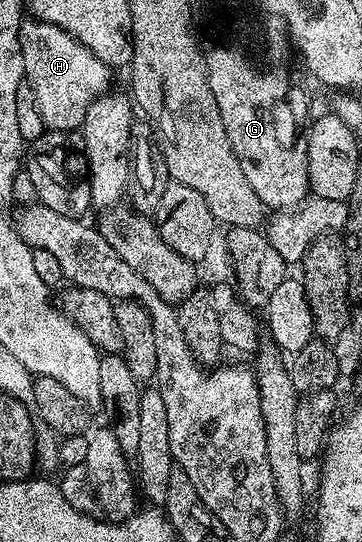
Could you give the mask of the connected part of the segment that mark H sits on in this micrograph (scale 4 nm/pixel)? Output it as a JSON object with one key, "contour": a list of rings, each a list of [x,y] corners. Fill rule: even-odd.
{"contour":[[[23,20],[20,27],[20,47],[24,59],[24,81],[32,87],[32,91],[36,91],[36,103],[40,103],[40,119],[44,119],[47,130],[81,130],[82,120],[90,104],[111,88],[111,66],[96,59],[96,55],[92,55],[92,51],[88,51],[88,47],[80,44],[66,29],[49,25],[47,21]]]}

